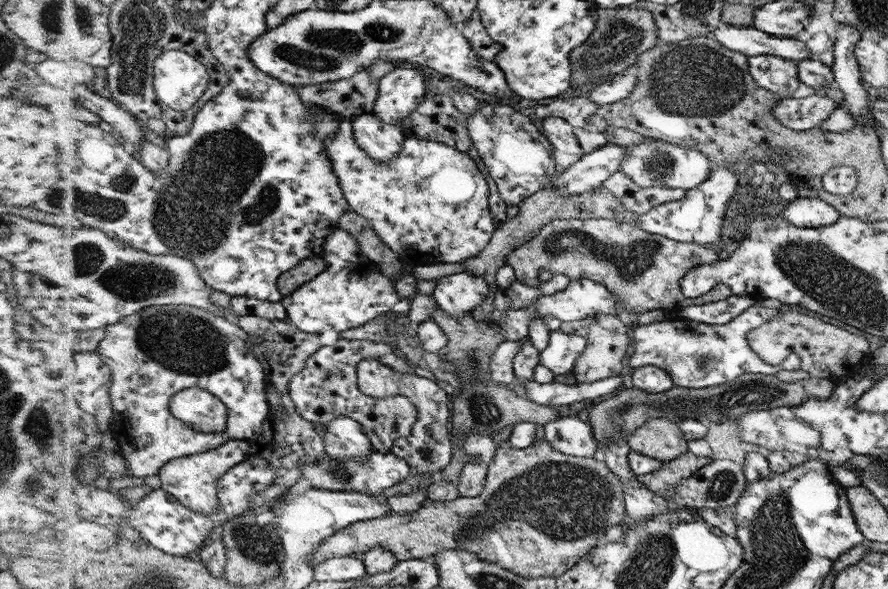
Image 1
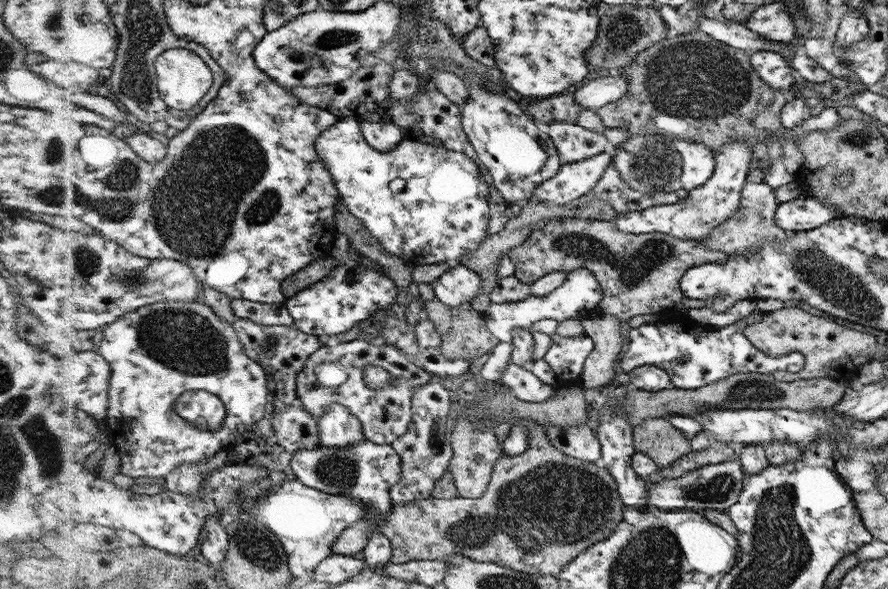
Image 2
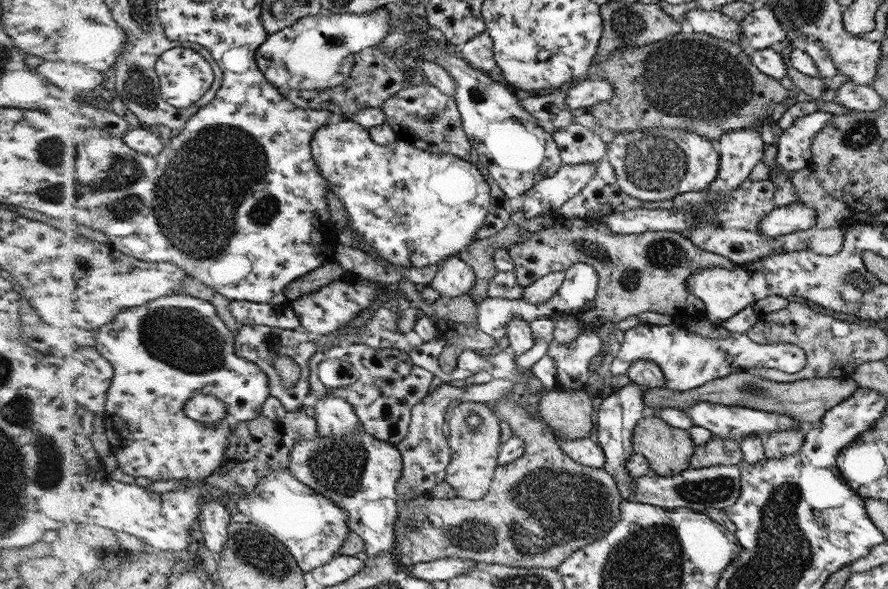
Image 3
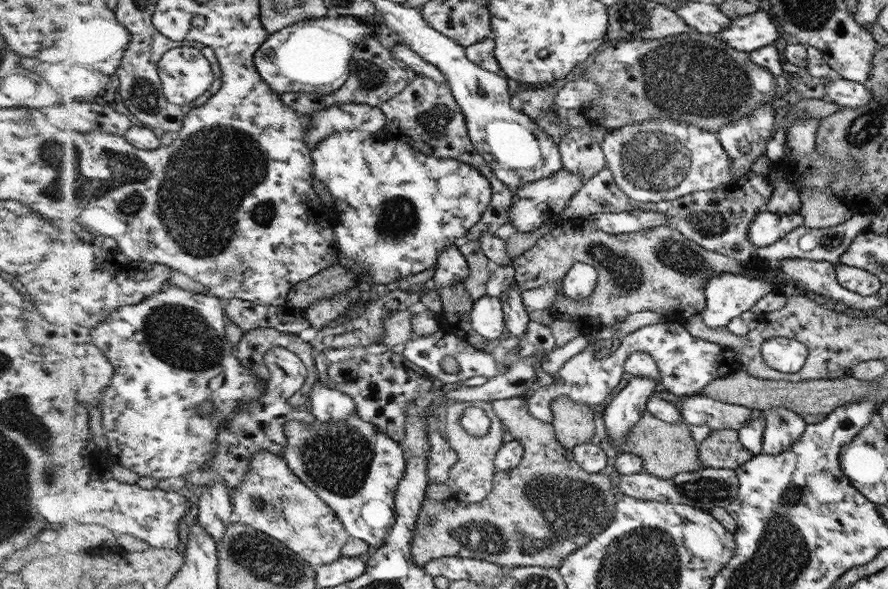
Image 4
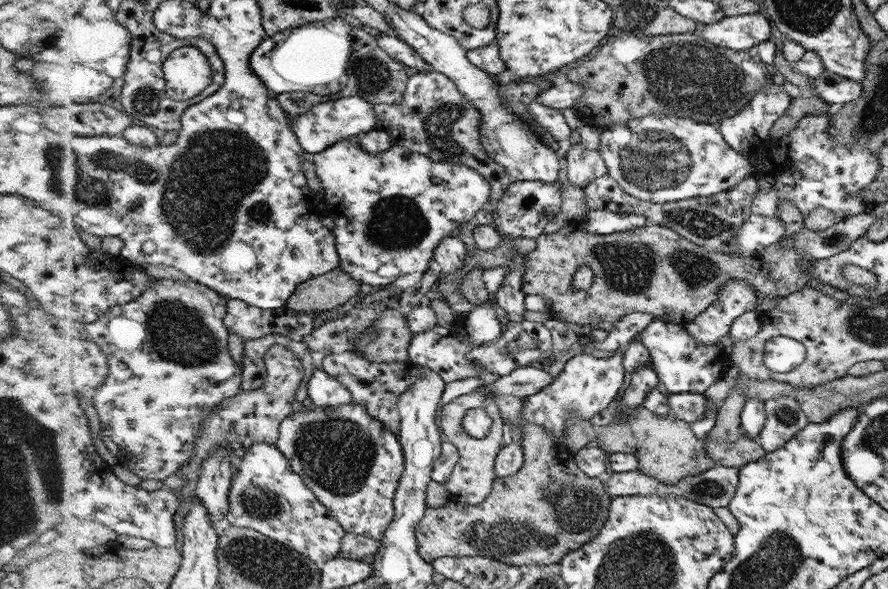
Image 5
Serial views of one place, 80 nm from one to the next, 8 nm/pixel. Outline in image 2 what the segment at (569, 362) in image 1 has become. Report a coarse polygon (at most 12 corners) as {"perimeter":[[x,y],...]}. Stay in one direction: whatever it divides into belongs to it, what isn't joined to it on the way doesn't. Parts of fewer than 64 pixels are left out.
{"perimeter":[[584,332],[551,336],[543,357],[560,385],[581,387],[579,370],[594,349]]}

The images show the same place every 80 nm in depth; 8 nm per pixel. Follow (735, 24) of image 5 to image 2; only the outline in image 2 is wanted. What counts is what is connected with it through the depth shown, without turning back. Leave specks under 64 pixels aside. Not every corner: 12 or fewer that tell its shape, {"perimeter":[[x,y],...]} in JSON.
{"perimeter":[[784,3],[759,6],[745,25],[786,43],[796,28]]}

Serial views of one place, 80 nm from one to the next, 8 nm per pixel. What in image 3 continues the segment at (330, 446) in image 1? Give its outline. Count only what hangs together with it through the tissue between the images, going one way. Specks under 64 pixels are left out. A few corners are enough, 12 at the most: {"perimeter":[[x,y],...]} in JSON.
{"perimeter":[[338,396],[312,402],[317,432],[340,440],[359,425],[352,405]]}

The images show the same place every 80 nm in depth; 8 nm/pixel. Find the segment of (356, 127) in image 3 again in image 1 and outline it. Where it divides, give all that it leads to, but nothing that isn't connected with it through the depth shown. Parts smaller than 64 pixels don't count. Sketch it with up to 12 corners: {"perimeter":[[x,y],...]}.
{"perimeter":[[341,119],[349,211],[415,268],[491,242],[467,152],[413,137],[380,163]]}

